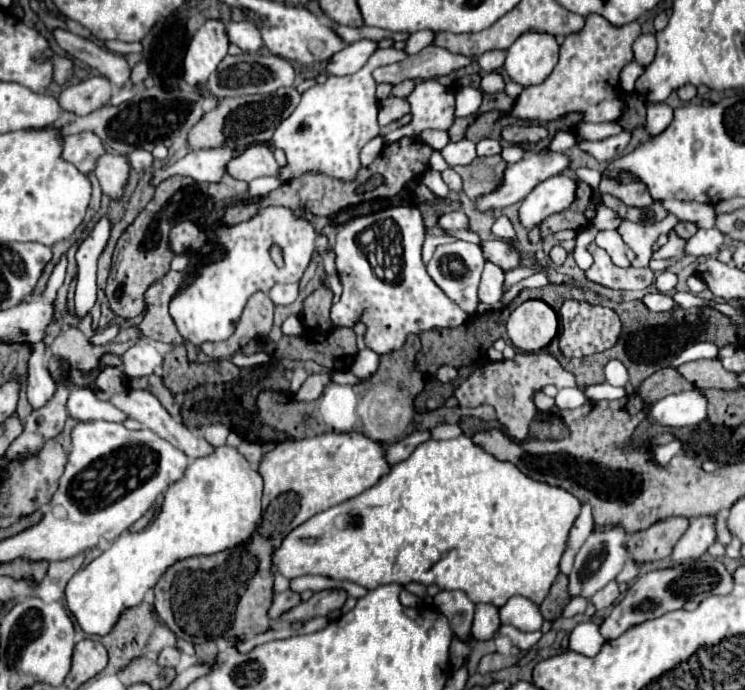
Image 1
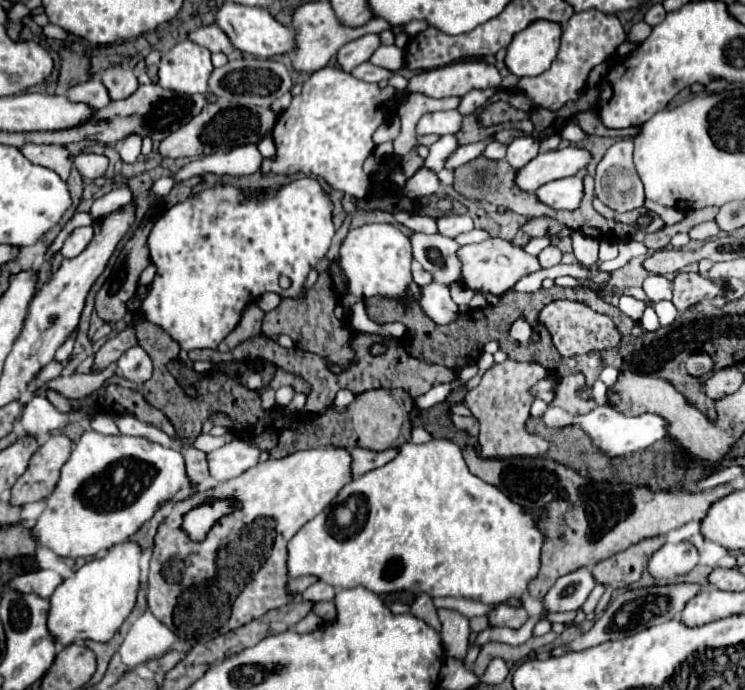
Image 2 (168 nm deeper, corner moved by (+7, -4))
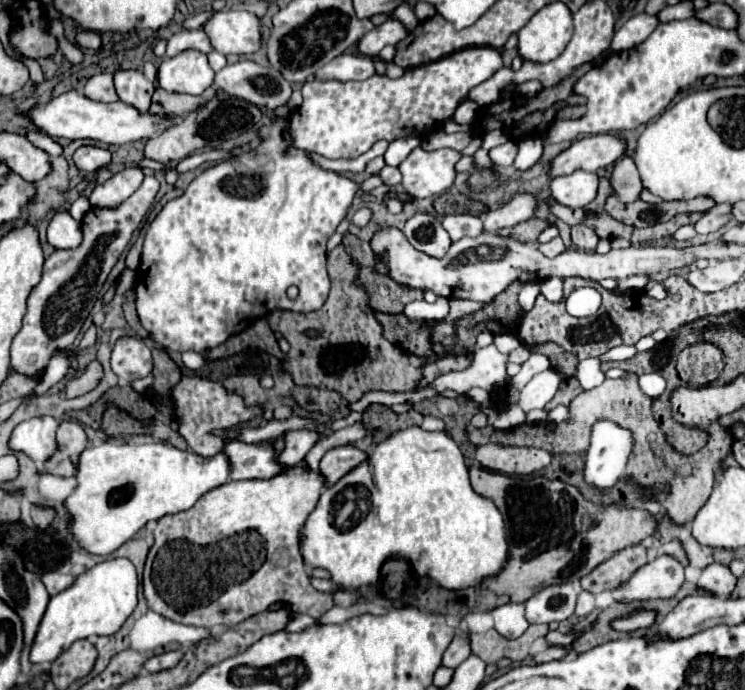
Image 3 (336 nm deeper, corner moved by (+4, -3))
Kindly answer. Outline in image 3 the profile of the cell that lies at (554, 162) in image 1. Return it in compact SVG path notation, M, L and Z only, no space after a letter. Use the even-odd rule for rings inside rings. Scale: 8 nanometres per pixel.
M598 134L598 136L584 136L582 140L572 142L570 148L560 152L556 158L550 160L548 176L564 176L576 170L596 172L614 164L626 150L626 142L614 134Z

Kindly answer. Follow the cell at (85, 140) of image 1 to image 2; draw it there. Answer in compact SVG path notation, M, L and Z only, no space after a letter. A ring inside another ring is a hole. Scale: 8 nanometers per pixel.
M27 143L19 151L31 163L55 171L61 179L69 177L69 171L71 171L69 157L71 157L71 153L65 147L61 147L61 145L35 145L35 143Z

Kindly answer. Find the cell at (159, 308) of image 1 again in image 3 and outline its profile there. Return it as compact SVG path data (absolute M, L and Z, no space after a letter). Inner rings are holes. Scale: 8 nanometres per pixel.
M92 360L78 378L74 378L74 380L68 382L68 386L66 386L68 398L76 398L76 396L82 396L82 394L90 392L94 386L98 386L98 382L102 380L102 376L104 376L102 364L98 360Z

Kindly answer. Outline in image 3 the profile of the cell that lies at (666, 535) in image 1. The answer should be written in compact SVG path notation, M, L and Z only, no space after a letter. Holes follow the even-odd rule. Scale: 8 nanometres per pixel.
M644 544L628 546L616 552L610 560L596 566L590 574L582 578L582 588L600 594L604 590L618 588L630 580L630 576L648 562L648 548Z

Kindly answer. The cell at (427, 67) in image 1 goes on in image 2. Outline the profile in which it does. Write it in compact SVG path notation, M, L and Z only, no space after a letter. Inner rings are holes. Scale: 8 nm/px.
M367 61L367 63L361 63L359 67L355 67L355 69L351 71L351 75L357 77L357 79L361 79L361 81L367 81L367 83L379 83L379 81L383 81L383 79L389 79L393 73Z

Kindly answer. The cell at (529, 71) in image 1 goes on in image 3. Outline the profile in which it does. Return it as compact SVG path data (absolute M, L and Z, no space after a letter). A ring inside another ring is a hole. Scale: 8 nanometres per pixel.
M552 2L518 32L518 56L524 62L552 62L572 38L572 14L566 4Z

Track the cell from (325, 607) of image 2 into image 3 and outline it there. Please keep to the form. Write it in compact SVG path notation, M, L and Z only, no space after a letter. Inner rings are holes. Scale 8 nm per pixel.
M298 462L268 480L230 480L206 492L192 508L160 518L154 530L156 542L150 548L144 570L144 596L148 606L174 622L204 628L214 624L234 626L268 610L276 602L286 602L294 612L318 620L334 606L334 600L332 594L318 592L308 582L298 540L300 530L324 488L326 476L320 470L310 470L306 462Z

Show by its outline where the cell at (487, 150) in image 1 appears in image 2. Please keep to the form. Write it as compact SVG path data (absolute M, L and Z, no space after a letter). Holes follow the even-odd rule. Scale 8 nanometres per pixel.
M493 141L493 143L487 145L487 149L485 149L483 155L487 159L505 159L505 153L507 153L507 145L503 145L499 141Z

